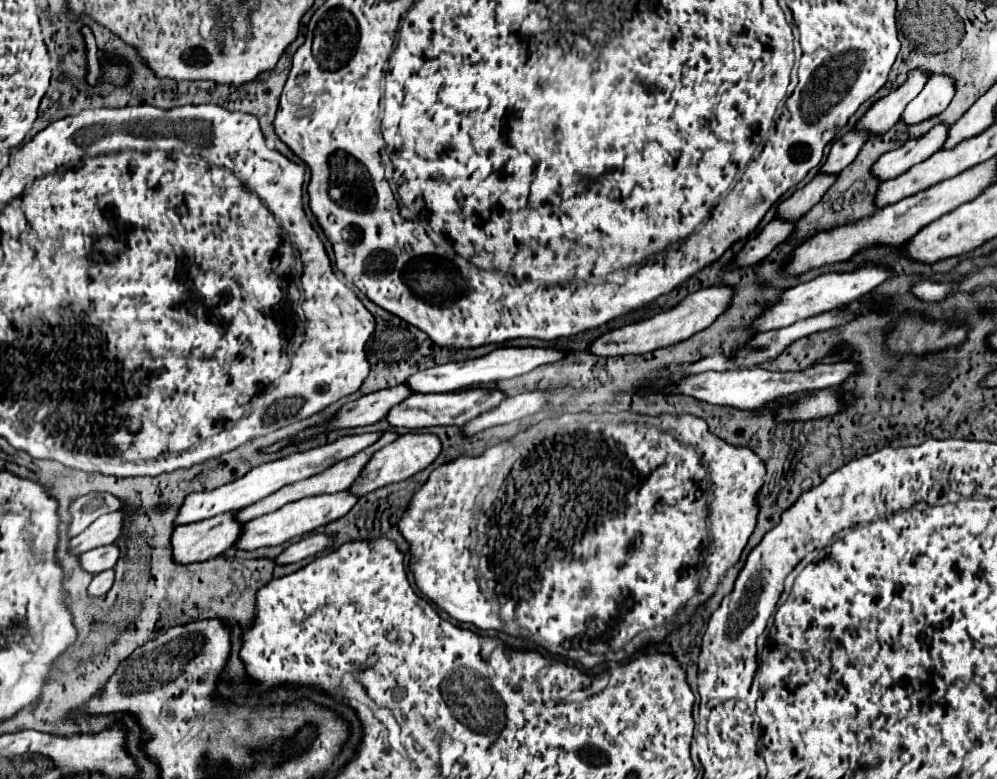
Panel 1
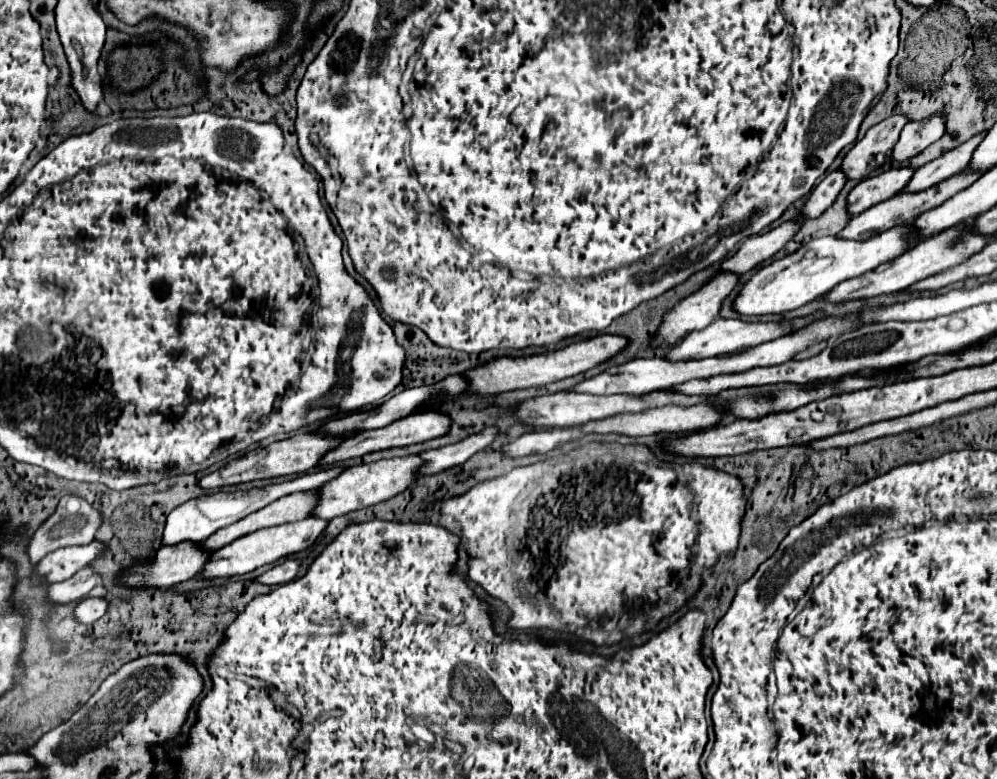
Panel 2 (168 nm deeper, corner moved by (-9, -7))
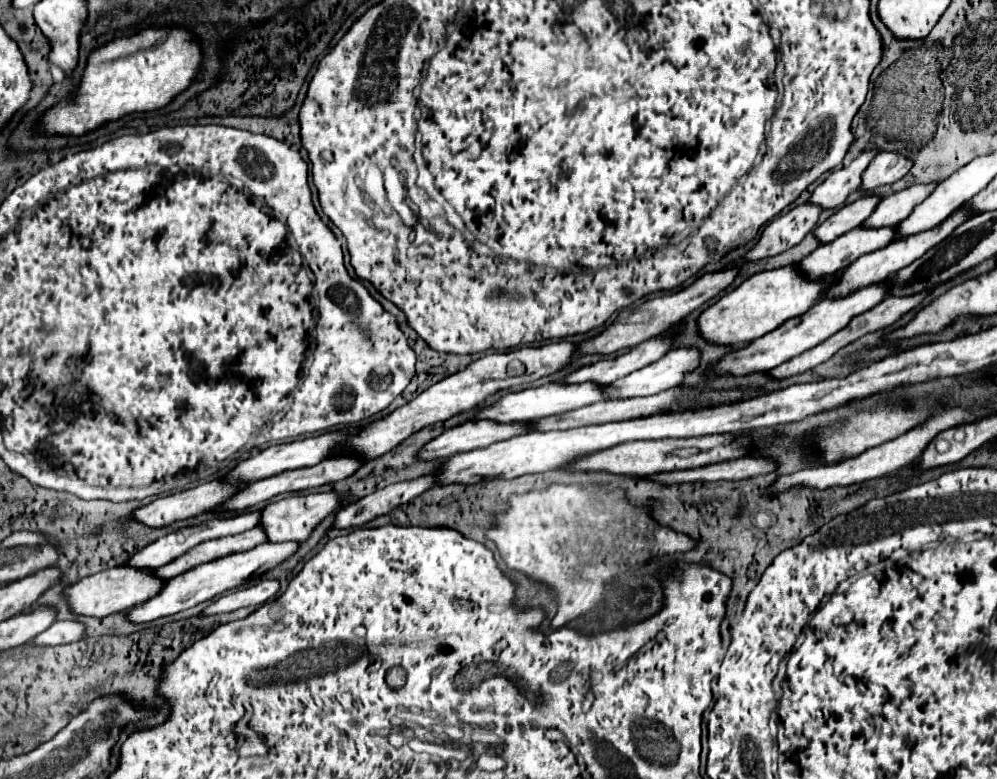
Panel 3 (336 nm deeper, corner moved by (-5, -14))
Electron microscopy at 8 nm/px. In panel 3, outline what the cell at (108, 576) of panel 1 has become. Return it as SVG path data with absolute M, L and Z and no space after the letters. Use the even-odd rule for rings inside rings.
M58 620L48 630L34 638L36 646L58 646L82 640L86 636L86 626L78 620Z

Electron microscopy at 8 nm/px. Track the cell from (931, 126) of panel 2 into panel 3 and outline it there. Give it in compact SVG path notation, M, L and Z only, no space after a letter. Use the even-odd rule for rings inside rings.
M880 152L862 174L860 190L874 190L876 186L892 184L902 176L906 176L910 168L912 160L902 156L900 152Z

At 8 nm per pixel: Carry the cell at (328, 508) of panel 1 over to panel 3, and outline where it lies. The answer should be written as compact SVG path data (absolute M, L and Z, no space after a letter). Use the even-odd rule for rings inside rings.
M264 542L264 544L254 546L252 550L228 554L228 556L222 556L222 558L212 560L208 564L200 564L198 568L192 568L190 572L178 574L176 578L168 580L166 588L162 588L162 592L158 596L146 600L146 604L142 604L142 606L132 608L128 612L128 618L132 622L142 624L142 622L156 620L160 616L168 616L168 614L176 614L180 610L188 610L188 608L192 608L192 606L196 606L200 602L212 600L218 594L234 590L234 588L246 584L252 578L258 578L260 574L268 572L270 568L274 568L274 566L282 564L286 558L290 558L298 548L300 548L300 542L278 542L278 544L276 542Z

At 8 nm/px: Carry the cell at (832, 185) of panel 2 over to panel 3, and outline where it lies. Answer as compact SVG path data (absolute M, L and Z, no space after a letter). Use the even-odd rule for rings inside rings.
M806 202L782 214L780 218L772 220L762 232L762 238L758 240L758 244L746 254L746 260L776 256L786 248L796 246L816 226L820 214L822 214L822 208L818 204Z

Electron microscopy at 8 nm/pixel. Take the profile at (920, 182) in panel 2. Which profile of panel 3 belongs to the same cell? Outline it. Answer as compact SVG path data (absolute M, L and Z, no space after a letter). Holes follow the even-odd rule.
M914 184L912 188L894 192L892 196L886 196L878 208L872 212L872 216L868 220L864 220L862 226L868 228L882 228L882 226L892 226L898 224L900 220L904 220L906 216L910 216L910 212L922 204L936 188L938 184Z

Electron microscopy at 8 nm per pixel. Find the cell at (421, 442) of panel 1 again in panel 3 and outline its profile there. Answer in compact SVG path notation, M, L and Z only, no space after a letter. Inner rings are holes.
M314 492L314 494L296 494L296 496L288 496L284 500L278 500L274 504L268 504L264 508L264 514L262 514L262 524L266 528L266 534L268 534L268 540L270 542L288 542L288 540L294 540L294 542L304 542L310 538L310 534L314 532L314 528L332 512L338 512L340 508L344 508L346 504L350 502L356 502L350 494L340 494L340 492Z

